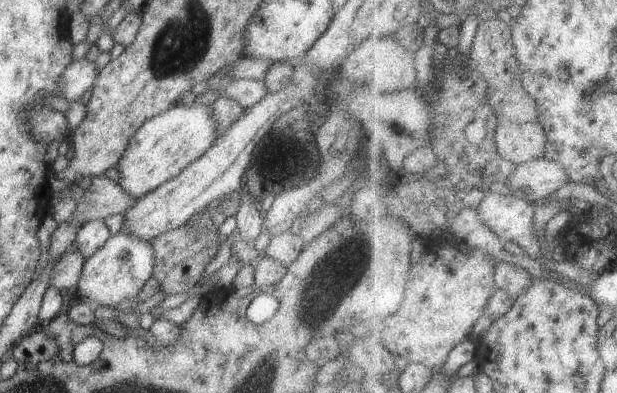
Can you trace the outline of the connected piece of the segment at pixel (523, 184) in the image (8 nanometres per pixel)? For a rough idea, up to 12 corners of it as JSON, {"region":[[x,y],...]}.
{"region":[[544,157],[511,176],[518,198],[536,204],[571,182],[565,166]]}

